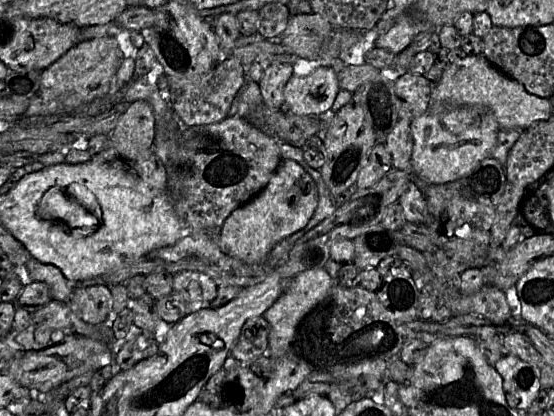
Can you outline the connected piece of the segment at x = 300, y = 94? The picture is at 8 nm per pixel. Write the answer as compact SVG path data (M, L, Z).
M340 58L328 67L318 67L308 74L293 75L284 88L284 105L290 113L297 116L319 116L332 110L335 99L340 91L338 73L345 68Z

